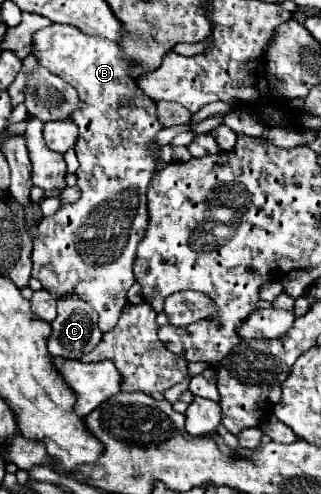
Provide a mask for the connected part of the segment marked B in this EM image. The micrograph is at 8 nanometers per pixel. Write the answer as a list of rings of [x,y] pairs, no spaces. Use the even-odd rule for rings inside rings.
[[[51,23],[33,35],[31,53],[39,65],[75,87],[81,99],[81,107],[77,107],[77,111],[71,115],[71,121],[79,127],[75,151],[81,163],[77,171],[81,199],[77,203],[63,205],[55,215],[41,219],[37,227],[37,239],[33,241],[31,277],[39,279],[43,289],[49,291],[53,299],[77,295],[79,299],[87,301],[99,313],[99,329],[105,333],[117,325],[117,319],[127,303],[127,291],[135,283],[135,251],[147,229],[147,185],[155,173],[155,163],[159,157],[159,151],[151,149],[151,143],[163,127],[157,119],[155,103],[129,77],[129,63],[117,43],[93,39],[93,35],[77,31],[77,27]]]

